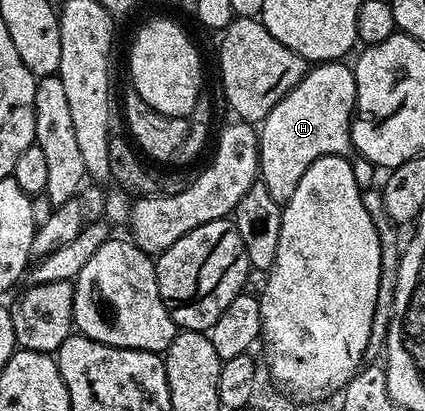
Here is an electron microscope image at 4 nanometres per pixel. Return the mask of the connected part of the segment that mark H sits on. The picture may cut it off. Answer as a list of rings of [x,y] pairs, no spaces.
[[[344,61],[315,64],[315,66],[308,70],[302,77],[302,81],[298,85],[294,85],[294,89],[290,89],[290,93],[286,93],[286,97],[282,97],[282,101],[278,101],[274,105],[274,109],[270,109],[268,116],[259,124],[260,169],[258,172],[258,179],[259,182],[266,185],[266,189],[270,189],[270,197],[274,197],[274,201],[278,201],[282,205],[287,203],[290,197],[294,197],[294,189],[298,189],[298,181],[302,181],[302,173],[306,173],[306,169],[310,169],[310,165],[314,165],[314,161],[318,161],[318,157],[326,157],[327,155],[347,156],[349,152],[353,150],[352,117],[356,114],[356,73],[349,64],[348,67],[346,64],[347,62]]]

